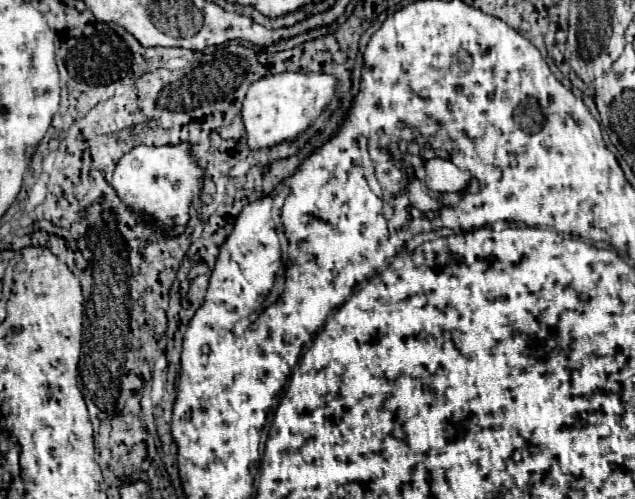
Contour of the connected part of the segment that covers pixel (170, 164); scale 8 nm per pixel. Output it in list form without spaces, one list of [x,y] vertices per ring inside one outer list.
[[[190,144],[178,146],[136,146],[130,150],[116,166],[112,186],[124,204],[132,210],[148,214],[156,224],[164,226],[168,236],[182,234],[186,222],[190,220],[188,210],[194,200],[202,192],[202,168],[192,160]]]

